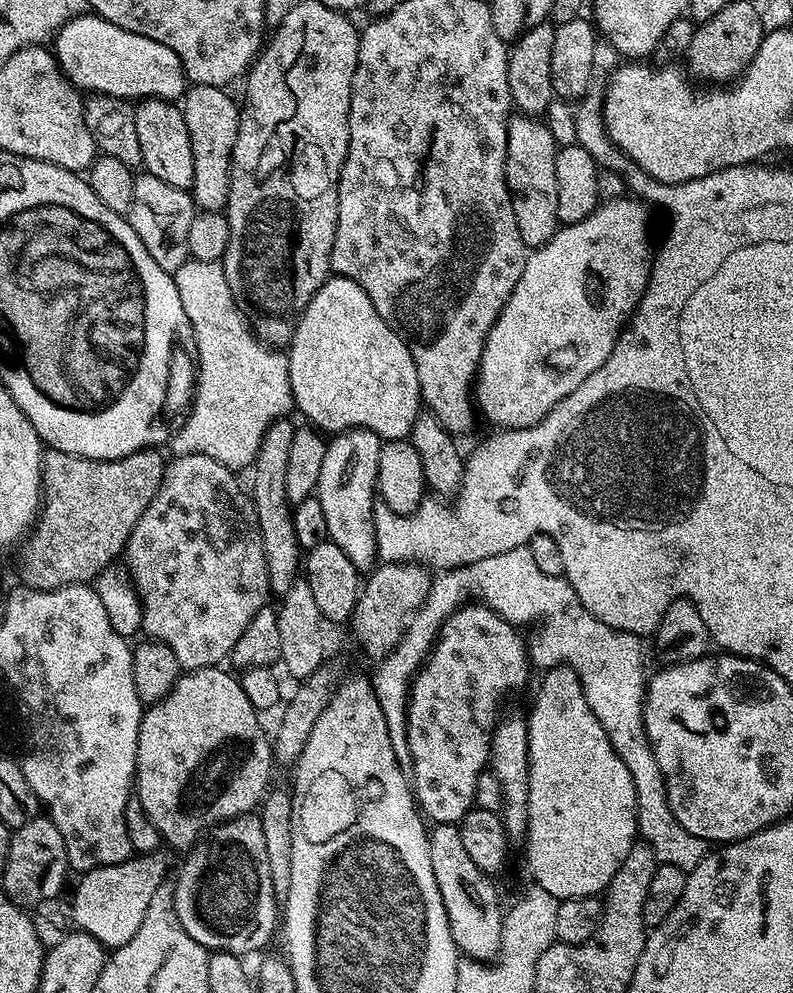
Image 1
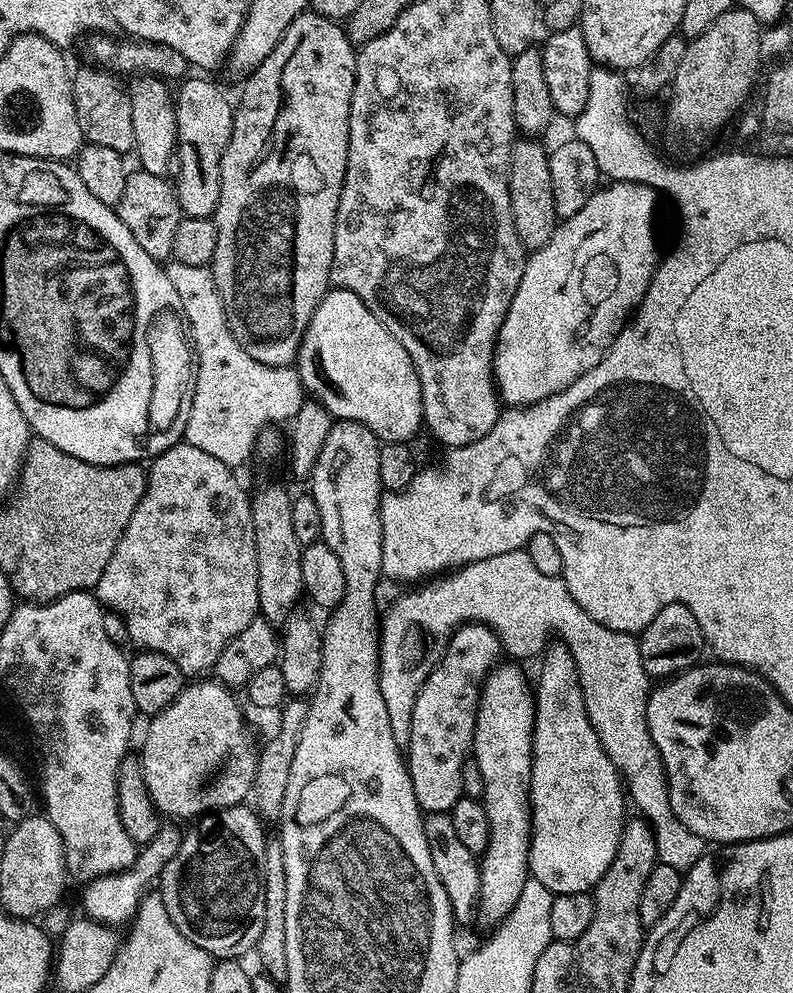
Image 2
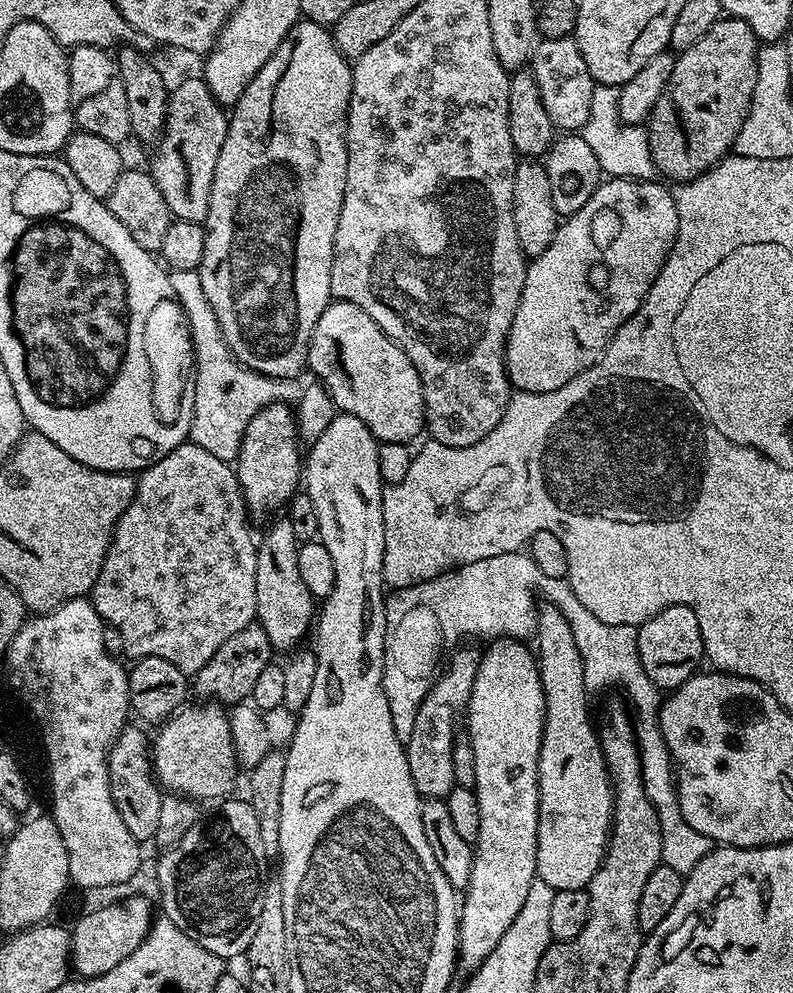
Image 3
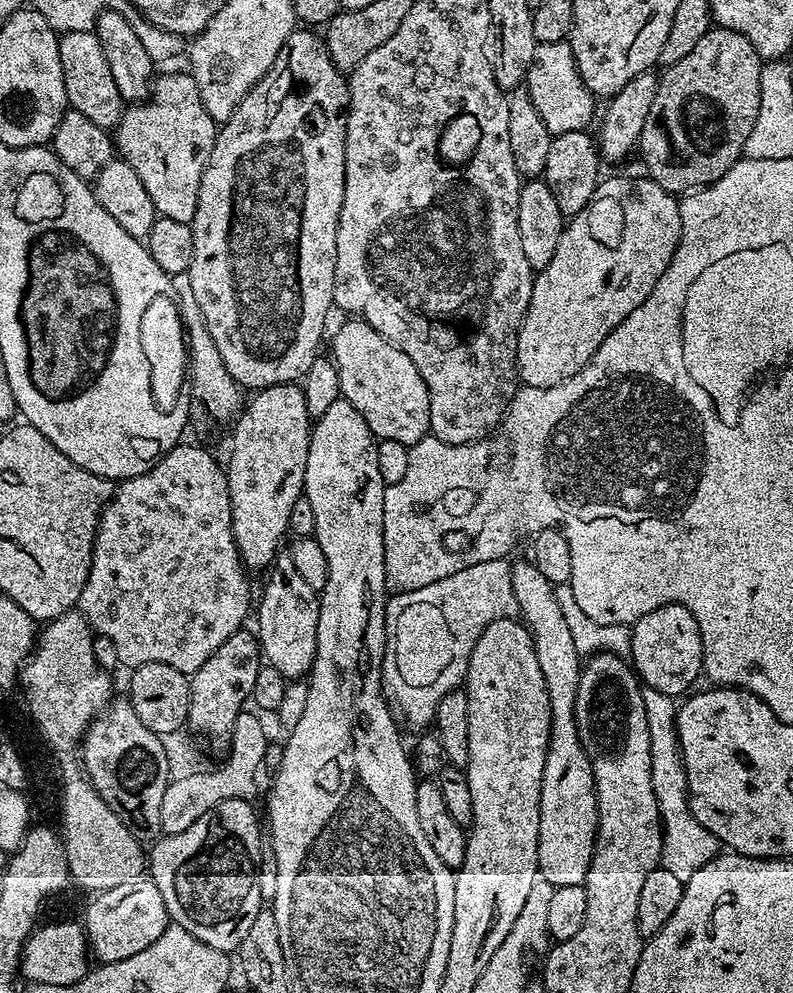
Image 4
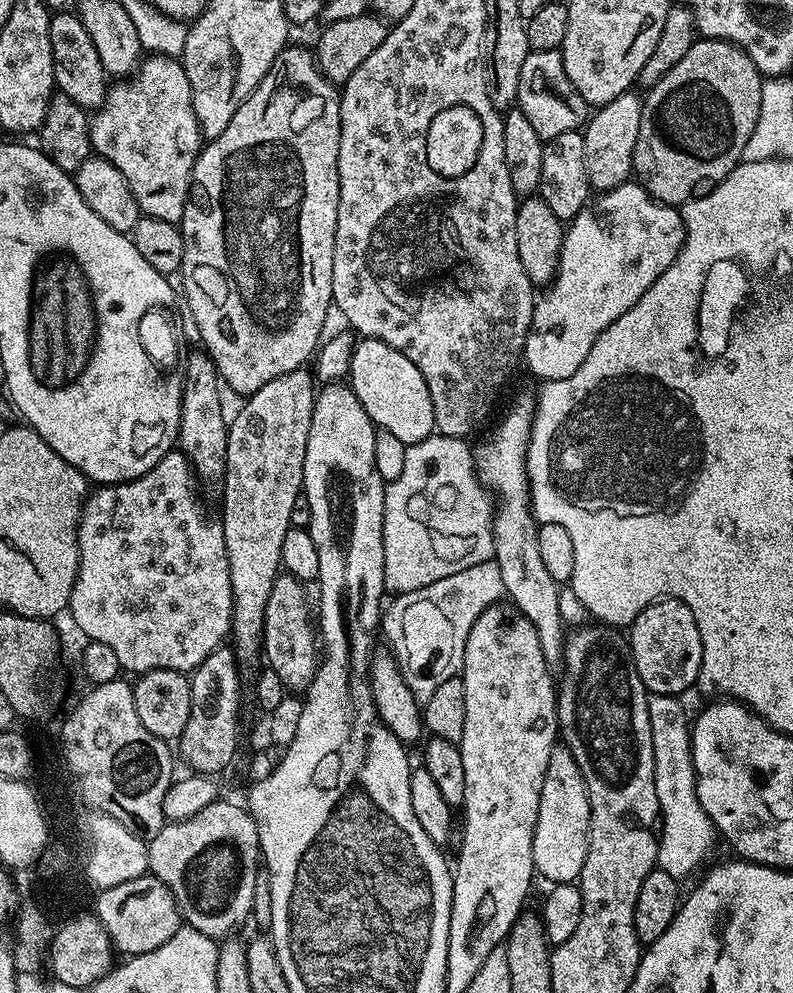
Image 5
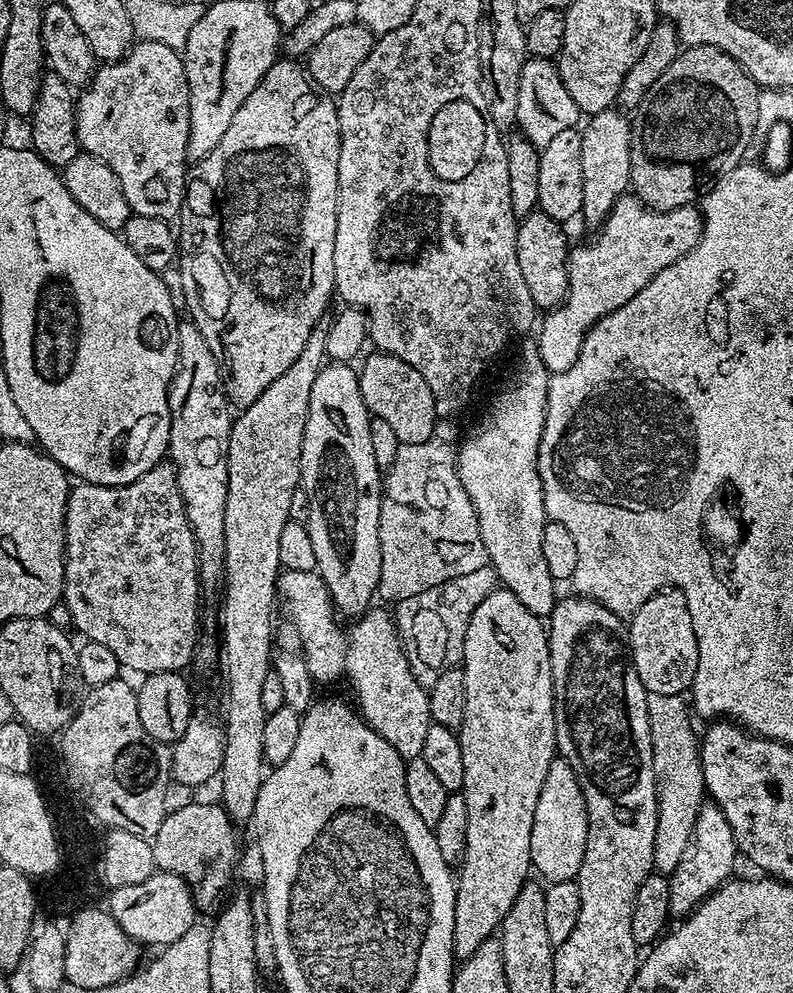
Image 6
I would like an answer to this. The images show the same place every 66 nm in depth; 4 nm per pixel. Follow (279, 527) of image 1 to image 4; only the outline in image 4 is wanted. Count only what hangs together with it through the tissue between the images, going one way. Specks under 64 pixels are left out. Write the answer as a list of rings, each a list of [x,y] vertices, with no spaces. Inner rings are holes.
[[[281,551],[266,575],[264,589],[261,592],[259,589],[258,603],[254,608],[254,631],[260,641],[260,651],[266,663],[274,666],[285,680],[299,680],[311,672],[316,657],[320,598],[295,568],[291,551]]]

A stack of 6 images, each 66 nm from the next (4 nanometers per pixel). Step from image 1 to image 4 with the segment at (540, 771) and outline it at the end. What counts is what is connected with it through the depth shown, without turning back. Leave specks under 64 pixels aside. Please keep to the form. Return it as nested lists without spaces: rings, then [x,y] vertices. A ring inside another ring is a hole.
[[[524,560],[512,564],[514,598],[519,615],[532,636],[534,654],[538,654],[542,678],[546,678],[546,694],[550,694],[552,715],[546,770],[542,774],[540,795],[539,875],[554,887],[561,888],[584,883],[596,849],[596,783],[590,758],[578,738],[578,726],[574,718],[582,653],[562,614],[562,606],[556,597],[557,585],[550,583],[536,564]]]

